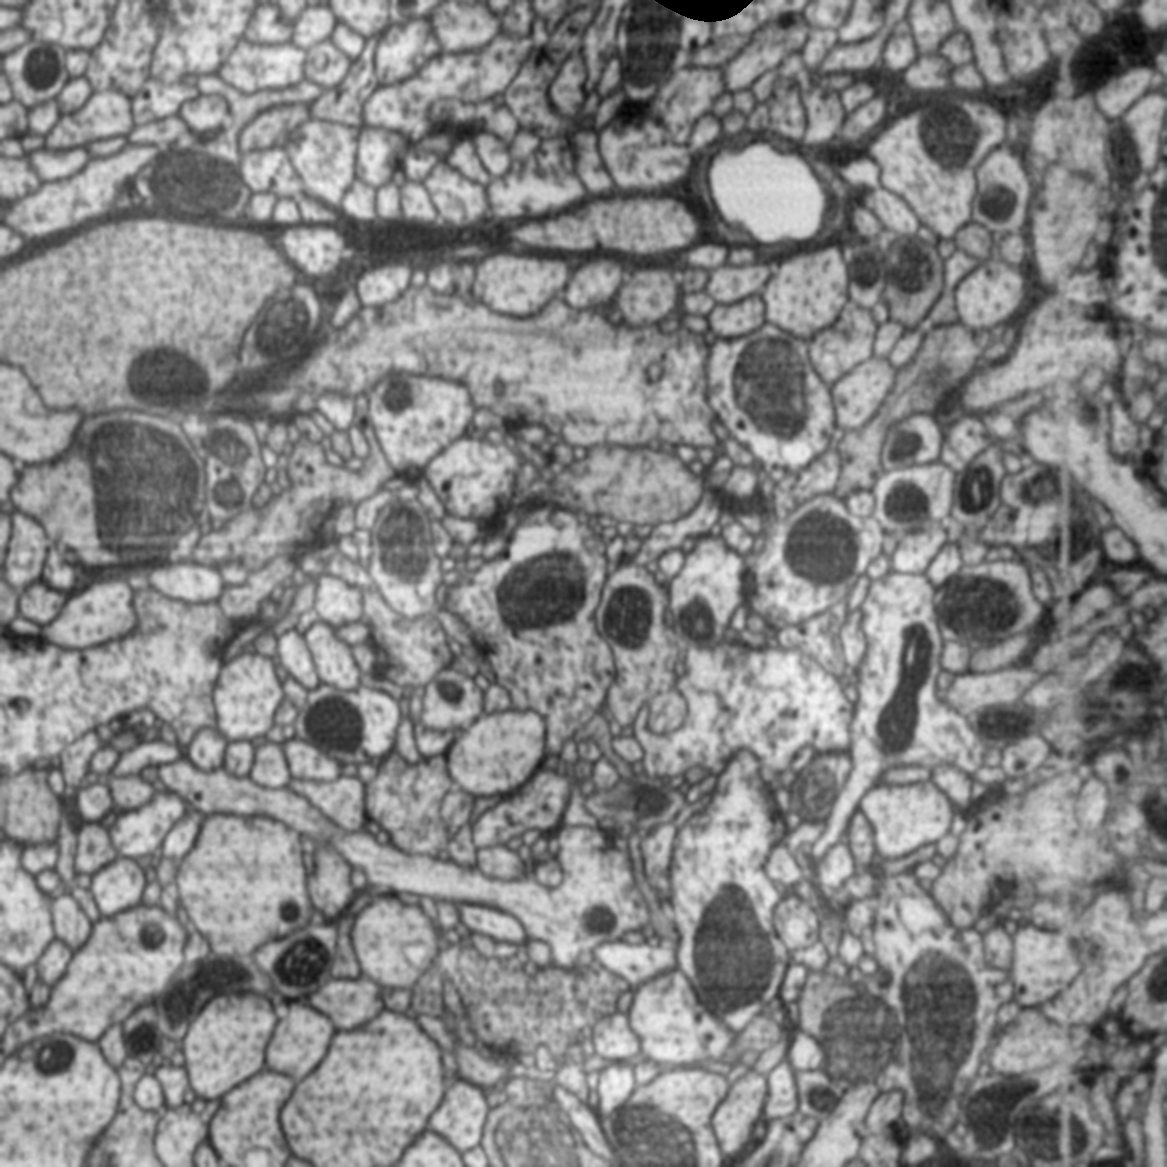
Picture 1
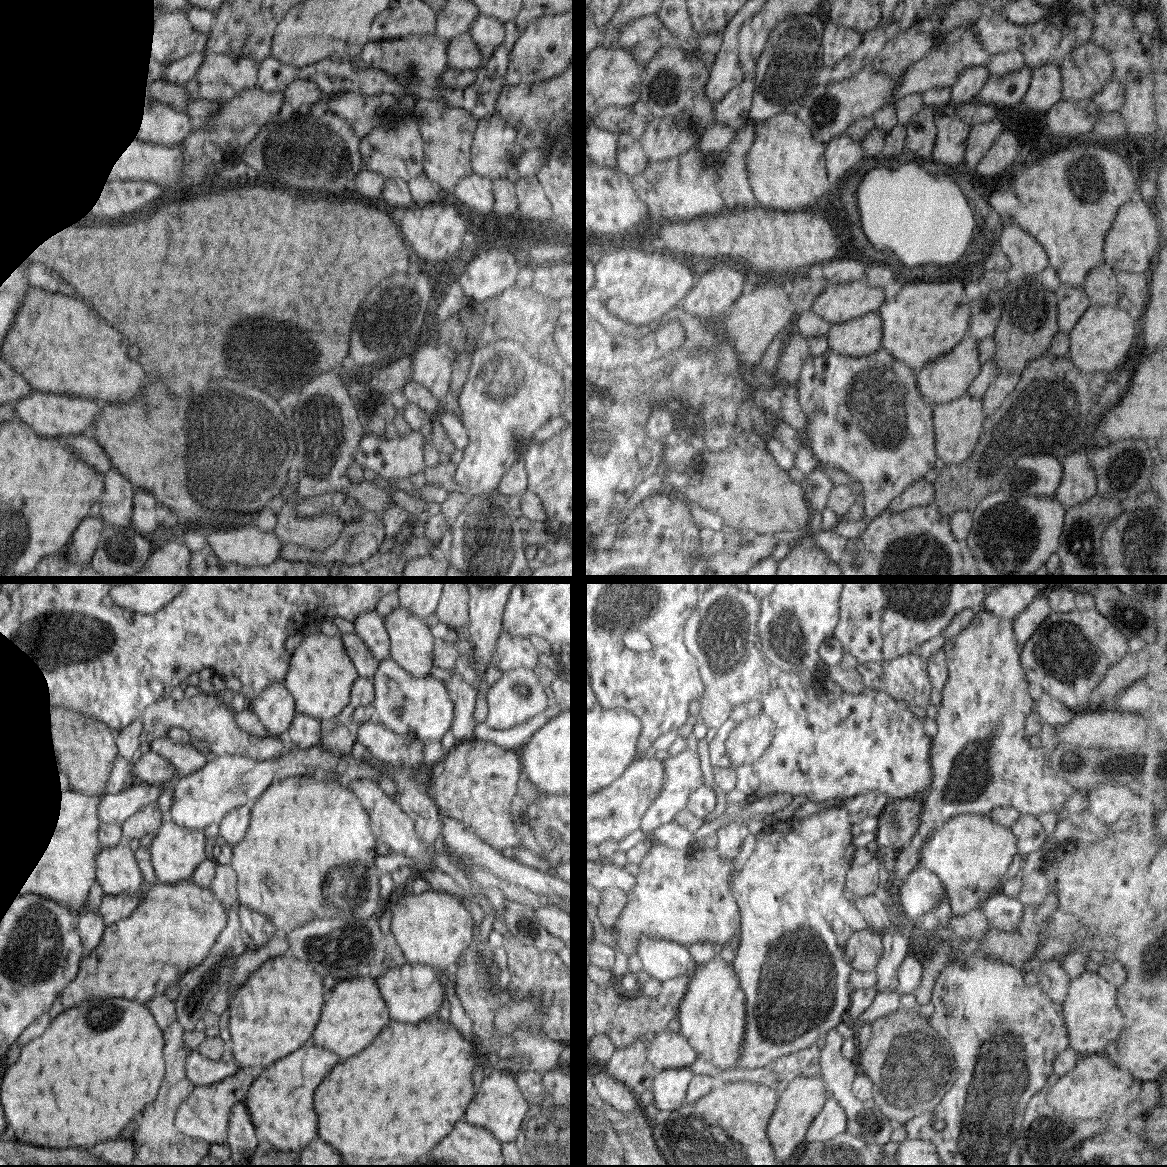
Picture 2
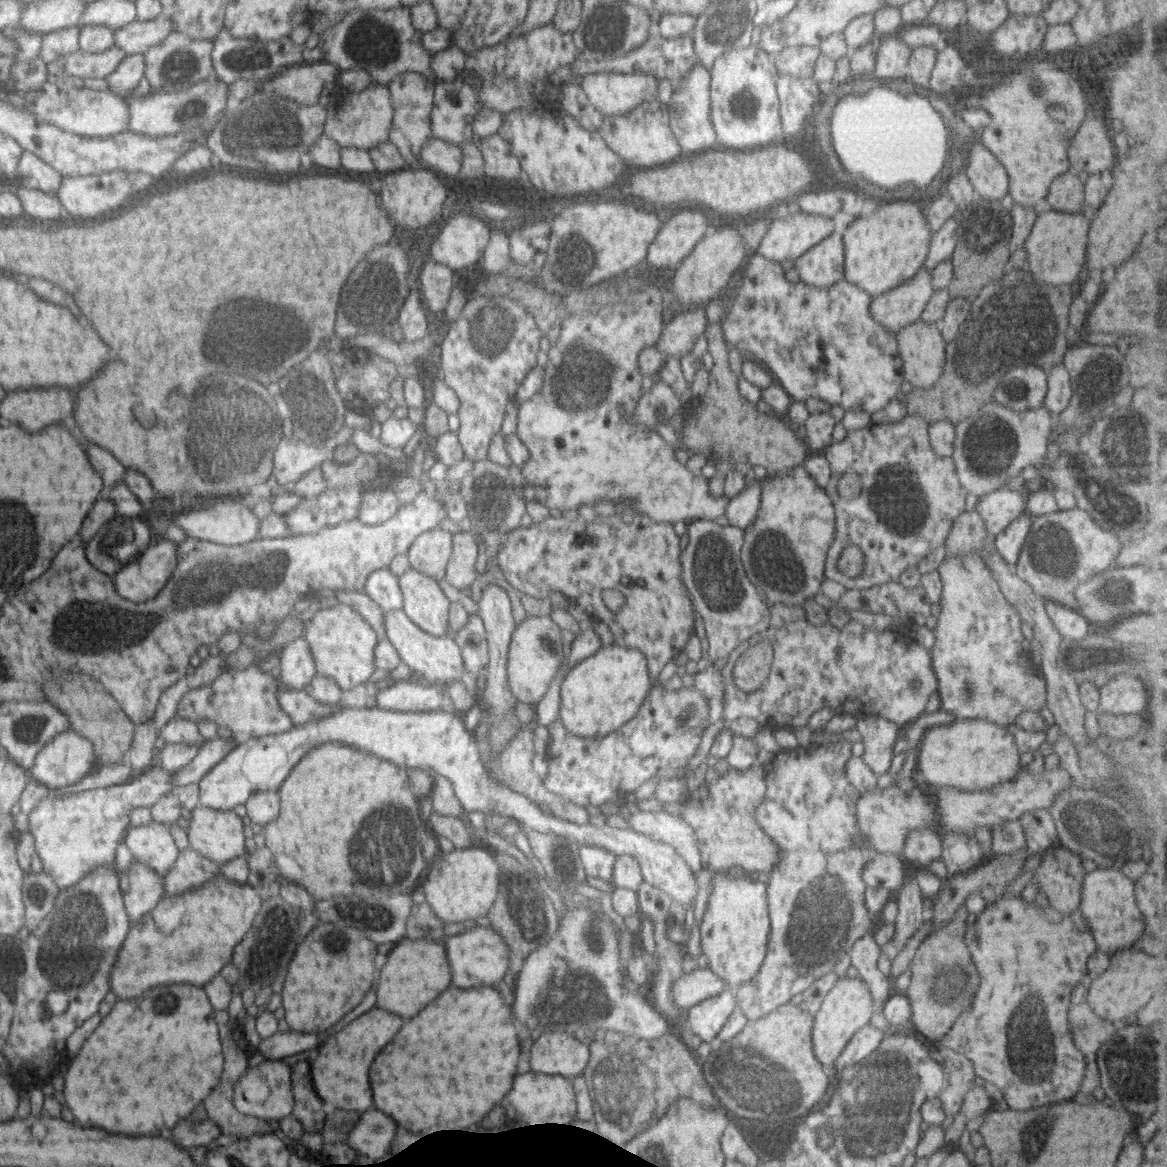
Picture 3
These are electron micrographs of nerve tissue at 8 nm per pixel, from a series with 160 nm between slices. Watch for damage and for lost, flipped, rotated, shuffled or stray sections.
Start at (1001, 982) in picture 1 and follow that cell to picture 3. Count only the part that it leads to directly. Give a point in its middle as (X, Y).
(1016, 1033)

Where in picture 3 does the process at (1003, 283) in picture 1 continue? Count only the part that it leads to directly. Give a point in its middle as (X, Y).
(1057, 250)

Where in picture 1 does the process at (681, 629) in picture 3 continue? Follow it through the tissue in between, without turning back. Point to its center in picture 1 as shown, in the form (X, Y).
(533, 610)

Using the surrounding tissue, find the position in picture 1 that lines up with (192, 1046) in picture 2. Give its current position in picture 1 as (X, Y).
(151, 1078)

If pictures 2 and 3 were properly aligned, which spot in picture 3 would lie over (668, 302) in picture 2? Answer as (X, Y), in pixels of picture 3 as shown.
(632, 245)

